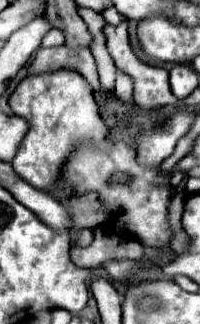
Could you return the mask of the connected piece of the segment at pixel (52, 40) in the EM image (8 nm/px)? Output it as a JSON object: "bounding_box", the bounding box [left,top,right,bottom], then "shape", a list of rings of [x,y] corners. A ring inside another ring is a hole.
{"bounding_box":[41,28,65,46],"shape":[[[51,28],[51,32],[47,32],[47,36],[43,38],[41,46],[61,46],[65,42],[65,36],[61,30],[57,28]]]}

